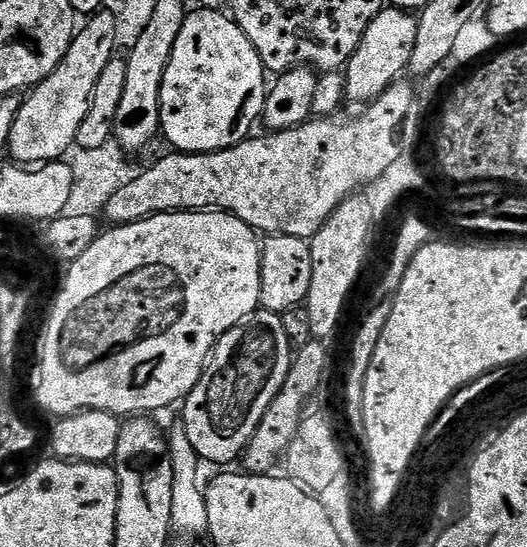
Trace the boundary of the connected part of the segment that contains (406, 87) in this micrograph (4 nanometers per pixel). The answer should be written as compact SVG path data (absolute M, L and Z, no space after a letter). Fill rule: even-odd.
M401 79L394 82L380 95L369 104L362 115L346 116L346 113L339 113L326 119L313 118L299 127L293 127L287 131L271 131L262 133L262 136L245 139L244 142L238 143L235 147L229 147L223 151L210 151L207 155L187 155L185 153L169 153L163 159L158 159L151 165L147 171L135 174L128 181L128 185L123 185L121 189L113 195L108 201L104 212L104 219L110 225L125 225L127 223L138 223L141 219L151 219L153 215L169 215L172 211L227 211L234 215L240 221L244 221L249 227L253 227L259 233L271 235L287 235L288 237L300 237L304 240L311 240L320 228L329 219L331 213L345 200L345 198L355 194L358 190L366 189L369 185L373 186L381 179L388 168L394 165L396 161L403 158L404 149L401 145L401 130L404 121L412 107L414 101L415 86L407 82L409 80Z

